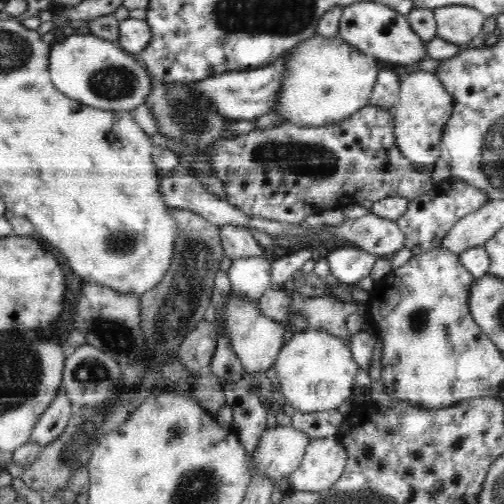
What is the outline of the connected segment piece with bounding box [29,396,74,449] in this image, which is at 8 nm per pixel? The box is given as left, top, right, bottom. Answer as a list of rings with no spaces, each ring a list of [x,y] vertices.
[[[67,396],[54,398],[50,406],[46,408],[36,421],[29,440],[36,442],[40,449],[48,446],[50,442],[54,442],[60,436],[61,432],[64,432],[64,428],[68,426],[73,412],[74,409]]]

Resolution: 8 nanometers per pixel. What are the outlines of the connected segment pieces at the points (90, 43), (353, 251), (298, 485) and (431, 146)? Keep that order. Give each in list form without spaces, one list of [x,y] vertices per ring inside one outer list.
[[[76,32],[63,42],[52,44],[49,75],[62,94],[100,110],[131,112],[145,103],[153,85],[147,68],[137,60],[136,54],[126,52],[117,43],[102,40],[99,36]]]
[[[350,245],[339,246],[326,256],[330,273],[341,283],[354,286],[360,280],[371,277],[376,257]]]
[[[338,437],[311,440],[302,462],[291,474],[292,491],[328,491],[342,476],[348,453]]]
[[[434,73],[408,74],[399,86],[398,102],[389,112],[394,123],[396,144],[401,154],[420,167],[433,166],[440,158],[440,140],[452,114],[452,95]]]

